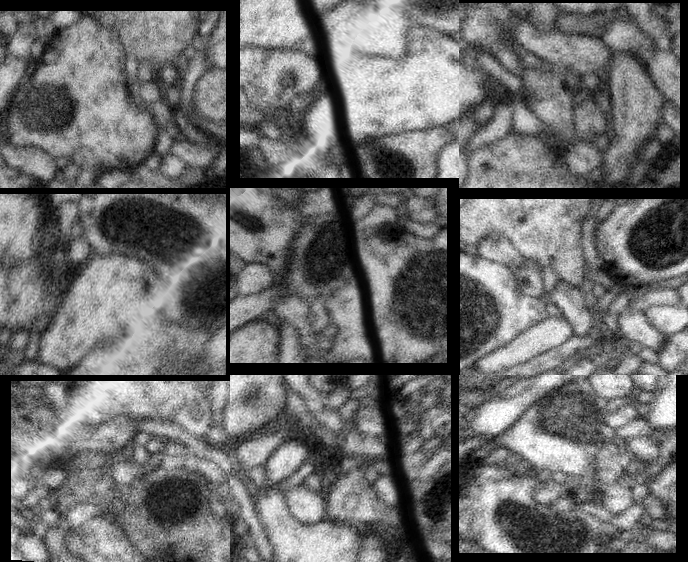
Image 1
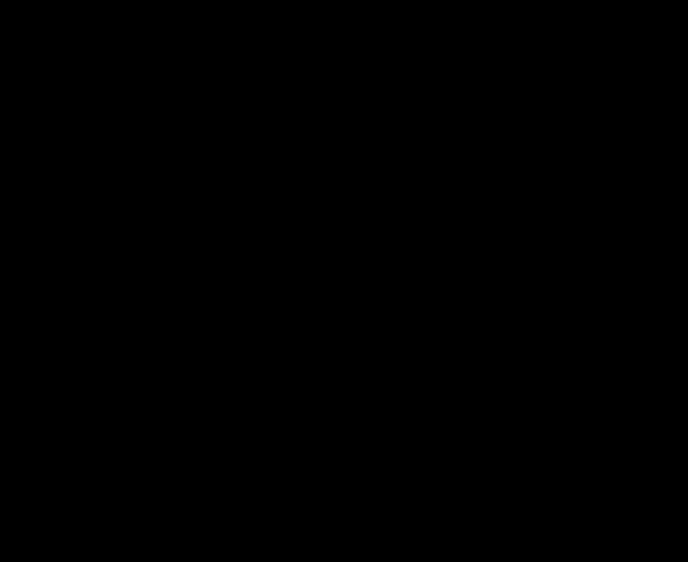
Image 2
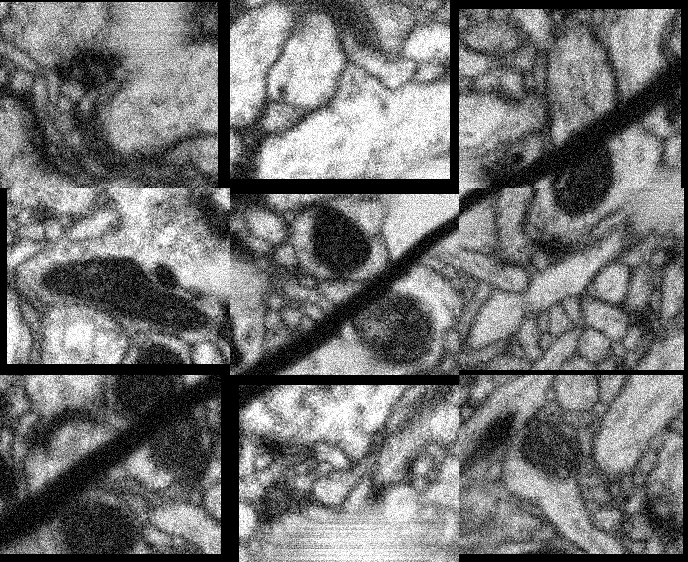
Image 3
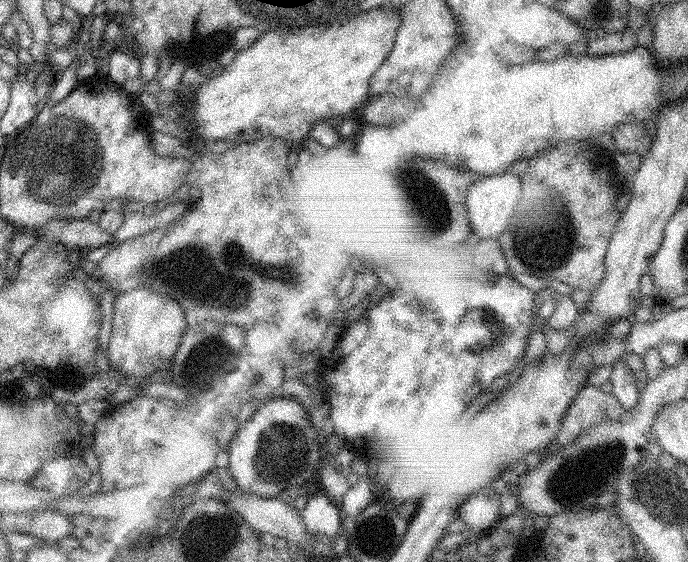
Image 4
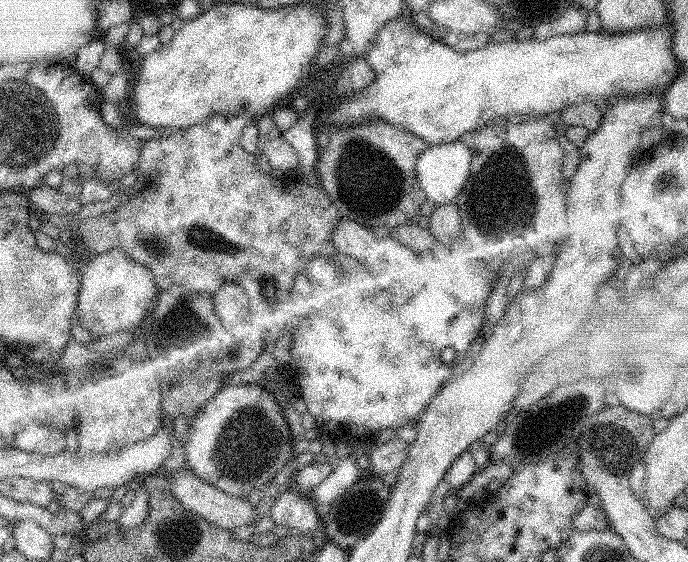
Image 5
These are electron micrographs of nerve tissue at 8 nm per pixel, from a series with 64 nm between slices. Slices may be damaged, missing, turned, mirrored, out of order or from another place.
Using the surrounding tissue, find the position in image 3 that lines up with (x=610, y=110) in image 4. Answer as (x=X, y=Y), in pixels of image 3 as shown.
(x=506, y=133)

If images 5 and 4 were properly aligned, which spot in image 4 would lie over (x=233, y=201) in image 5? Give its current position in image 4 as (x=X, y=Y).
(x=275, y=217)

